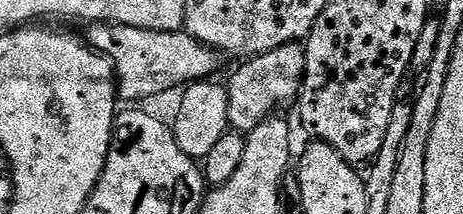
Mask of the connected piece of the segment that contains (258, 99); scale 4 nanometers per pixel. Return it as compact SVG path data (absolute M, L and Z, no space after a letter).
M293 44L274 48L265 54L255 55L251 60L244 60L232 74L232 79L226 82L228 88L228 124L235 133L247 135L258 124L268 121L277 113L279 106L288 106L297 101L300 96L300 85L304 82L304 46Z

